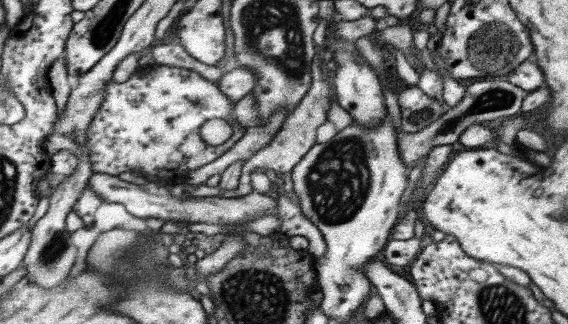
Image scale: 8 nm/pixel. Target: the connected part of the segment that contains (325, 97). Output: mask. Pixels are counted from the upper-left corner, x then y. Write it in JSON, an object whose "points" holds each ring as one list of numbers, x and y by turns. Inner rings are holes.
{"points":[[315,48,315,60,313,68,313,86,306,94,305,98,300,102,297,108,287,116,283,127,279,129,279,132,273,137,273,140,269,145,263,147,263,149,257,151,255,156,245,161,242,168,242,174,240,178,240,184,238,188,231,189,231,196,235,196,237,192,241,194,251,194,253,192,253,174,255,172,269,173,274,178,274,187,280,189,282,192,289,194,289,198,294,203,299,204,300,195,297,195,297,191,294,189,294,180,292,177,292,170,299,164,299,161,317,144,317,132,318,128,327,122,327,115,329,115,329,109,331,109,330,84,327,82,327,76,319,72,319,61,322,61,321,55,317,48]]}

